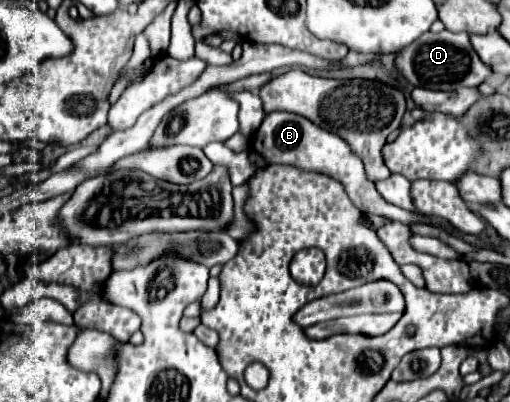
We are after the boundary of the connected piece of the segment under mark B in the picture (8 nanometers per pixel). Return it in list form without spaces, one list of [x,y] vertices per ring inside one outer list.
[[[272,111],[264,117],[262,125],[254,133],[252,147],[268,161],[268,163],[286,163],[286,165],[296,165],[306,171],[320,171],[326,173],[338,181],[344,183],[346,193],[350,195],[352,203],[358,205],[358,209],[364,215],[384,215],[394,221],[400,221],[404,225],[414,223],[414,213],[408,213],[392,203],[388,203],[374,187],[374,183],[366,181],[364,165],[362,159],[352,151],[352,147],[336,133],[326,131],[312,123],[310,119],[296,115],[296,113],[286,113],[286,111]]]

